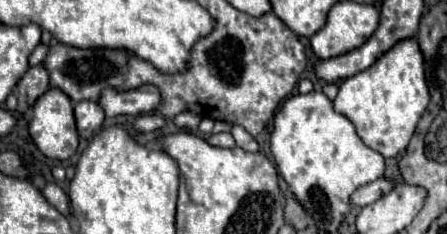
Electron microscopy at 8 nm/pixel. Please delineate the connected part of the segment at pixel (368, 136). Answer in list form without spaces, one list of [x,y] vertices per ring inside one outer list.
[[[415,38],[401,40],[371,68],[345,78],[333,100],[335,112],[347,116],[355,124],[359,138],[385,158],[393,158],[407,148],[427,104],[429,90],[423,74],[423,54]]]

